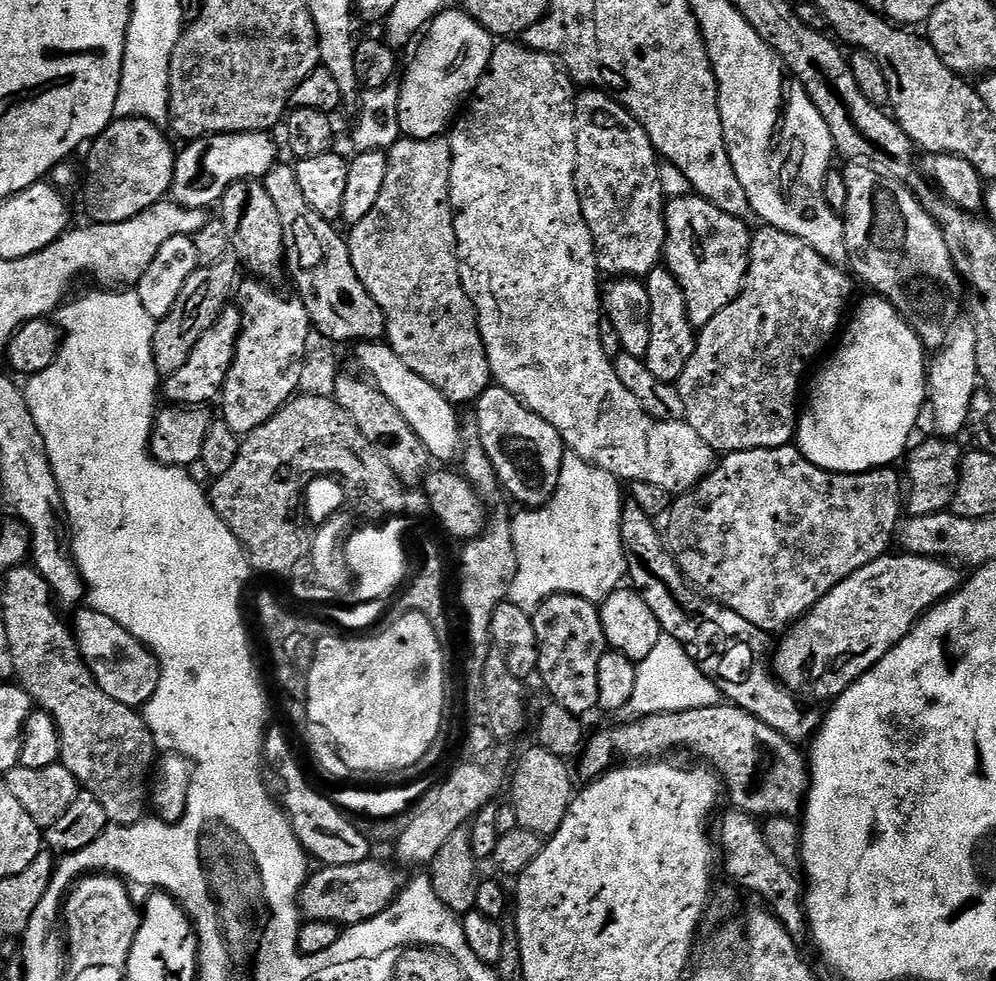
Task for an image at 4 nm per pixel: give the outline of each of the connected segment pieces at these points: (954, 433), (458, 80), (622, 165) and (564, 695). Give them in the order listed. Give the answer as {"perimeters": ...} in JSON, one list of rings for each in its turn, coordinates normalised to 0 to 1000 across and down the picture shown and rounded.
{"perimeters":[[[[969,328],[968,331],[965,332],[964,335],[957,337],[955,341],[953,341],[951,351],[948,352],[947,355],[943,356],[939,360],[940,368],[935,368],[934,374],[930,379],[930,400],[934,405],[934,414],[938,418],[939,430],[940,430],[940,440],[943,441],[945,445],[948,446],[960,446],[963,445],[963,440],[967,441],[972,434],[972,423],[974,422],[974,410],[978,406],[978,402],[982,399],[982,392],[984,391],[984,382],[982,381],[982,369],[978,365],[978,349],[980,348],[980,335],[977,333],[975,329]]],[[[461,7],[453,8],[441,12],[430,25],[406,83],[405,77],[401,83],[400,124],[406,139],[423,143],[447,138],[490,70],[496,39],[475,16]]],[[[586,92],[578,99],[578,193],[592,239],[598,248],[598,271],[610,283],[646,283],[664,272],[669,247],[669,201],[662,185],[664,164],[649,133],[609,92]]],[[[553,608],[538,619],[534,633],[536,646],[540,646],[540,693],[554,708],[551,710],[583,732],[589,731],[589,726],[598,726],[601,716],[600,681],[608,664],[601,619],[583,608]]]]}

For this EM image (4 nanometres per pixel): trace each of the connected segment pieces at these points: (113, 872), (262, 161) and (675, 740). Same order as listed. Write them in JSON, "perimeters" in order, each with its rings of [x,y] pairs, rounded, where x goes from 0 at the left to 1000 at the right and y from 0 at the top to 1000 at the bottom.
{"perimeters":[[[[84,885],[84,889],[76,889],[76,893],[72,893],[72,897],[68,897],[68,901],[64,901],[64,909],[60,909],[60,917],[56,917],[56,926],[60,924],[60,922],[64,922],[64,919],[68,919],[68,917],[72,917],[72,922],[70,922],[70,936],[68,938],[68,962],[74,962],[74,973],[79,977],[79,979],[86,979],[86,977],[90,977],[92,979],[120,979],[120,982],[128,982],[128,979],[133,975],[133,962],[139,956],[139,950],[143,950],[143,926],[138,926],[141,919],[135,919],[135,913],[131,913],[133,909],[133,903],[135,903],[135,895],[133,893],[129,893],[127,891],[121,891],[120,885]]],[[[228,135],[226,139],[204,139],[202,143],[194,143],[180,152],[175,169],[175,186],[172,203],[184,212],[204,212],[206,214],[220,209],[225,195],[240,183],[261,183],[279,166],[277,147],[269,135]]],[[[724,716],[719,718],[715,722],[709,723],[693,723],[688,726],[669,726],[669,727],[659,727],[656,730],[641,731],[639,733],[628,733],[622,736],[619,742],[606,742],[603,746],[598,746],[589,751],[588,757],[585,759],[584,766],[581,768],[580,776],[582,775],[582,787],[580,783],[580,791],[583,796],[593,797],[601,794],[602,791],[606,790],[607,787],[613,787],[615,783],[619,782],[620,777],[659,777],[667,771],[670,767],[675,767],[678,762],[688,762],[691,767],[696,767],[699,771],[704,771],[704,776],[710,777],[718,786],[721,788],[726,802],[735,810],[735,815],[740,825],[745,828],[751,829],[753,832],[760,834],[774,834],[777,832],[794,832],[796,834],[802,833],[807,827],[807,821],[811,813],[811,804],[813,802],[813,779],[807,771],[803,768],[804,764],[798,758],[794,758],[792,754],[789,753],[785,748],[781,748],[781,744],[773,744],[773,740],[769,740],[769,736],[765,736],[761,732],[754,730],[749,724],[740,722],[738,718],[733,718],[730,716]]]]}

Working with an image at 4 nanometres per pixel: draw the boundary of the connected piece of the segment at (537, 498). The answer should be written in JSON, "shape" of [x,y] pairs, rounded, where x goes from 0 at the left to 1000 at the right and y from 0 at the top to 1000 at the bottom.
{"shape":[[[495,393],[477,409],[476,435],[502,488],[505,501],[511,502],[526,518],[543,518],[554,509],[560,495],[564,471],[568,464],[566,448],[538,420],[534,420],[512,398]]]}

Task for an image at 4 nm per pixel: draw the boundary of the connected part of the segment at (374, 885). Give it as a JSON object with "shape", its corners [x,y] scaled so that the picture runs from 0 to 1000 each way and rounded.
{"shape":[[[370,875],[363,879],[355,879],[351,883],[339,883],[338,885],[322,884],[322,889],[314,888],[305,898],[305,904],[301,907],[301,928],[309,938],[322,938],[325,941],[335,941],[340,944],[352,944],[361,942],[366,936],[378,934],[384,928],[391,926],[400,912],[400,900],[398,901],[398,889],[390,881],[385,881],[379,875]]]}

